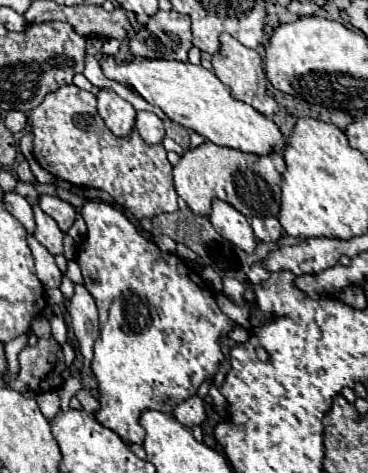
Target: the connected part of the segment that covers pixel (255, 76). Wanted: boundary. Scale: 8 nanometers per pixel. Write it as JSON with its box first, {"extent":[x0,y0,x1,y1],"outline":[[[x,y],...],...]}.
{"extent":[213,35,279,117],"outline":[[[221,35],[221,49],[219,53],[213,55],[213,73],[225,83],[231,87],[233,91],[233,97],[239,99],[239,101],[245,101],[249,103],[251,107],[255,107],[259,113],[271,117],[273,113],[279,111],[279,105],[277,101],[273,99],[273,95],[267,91],[267,77],[265,77],[265,71],[263,71],[263,57],[257,49],[247,49],[243,47],[237,39],[233,39],[231,35]]]}

